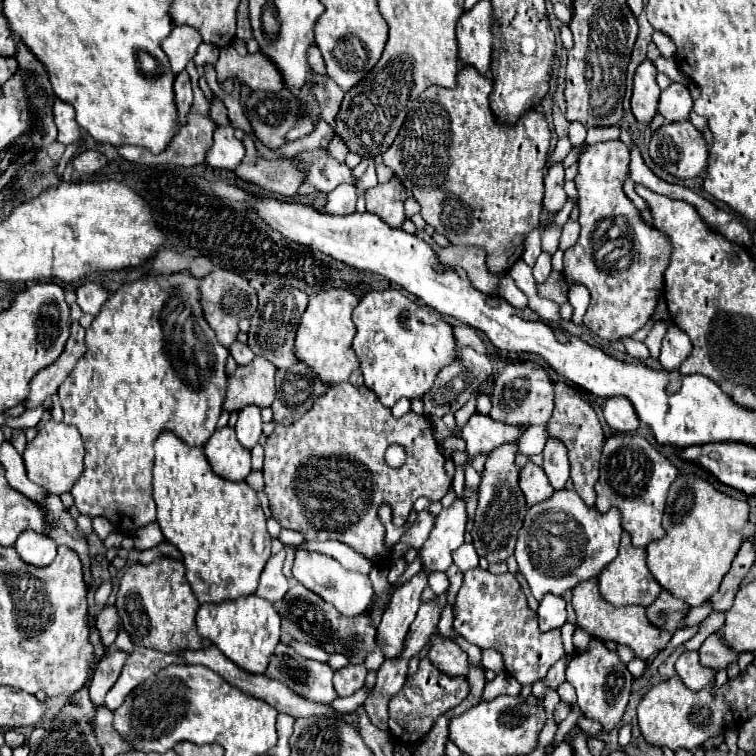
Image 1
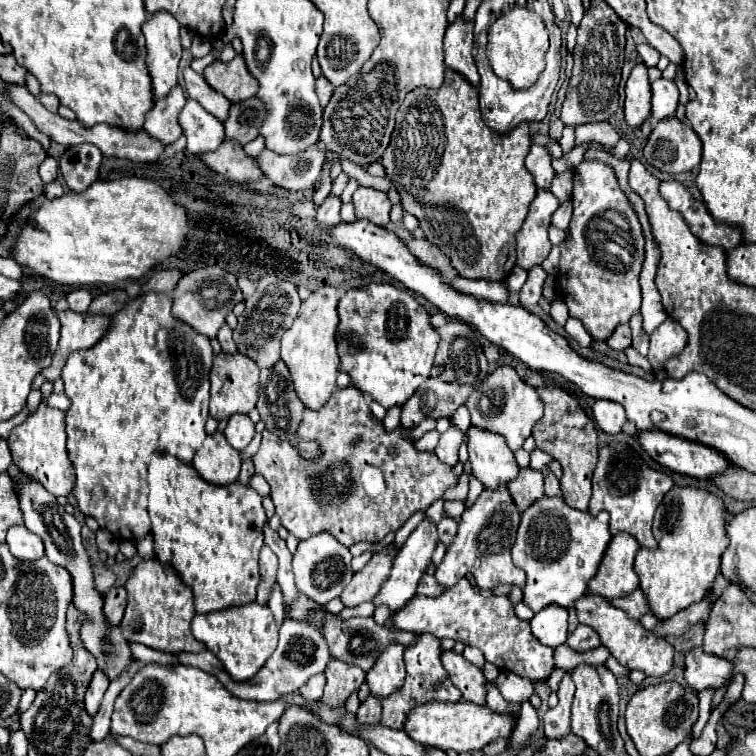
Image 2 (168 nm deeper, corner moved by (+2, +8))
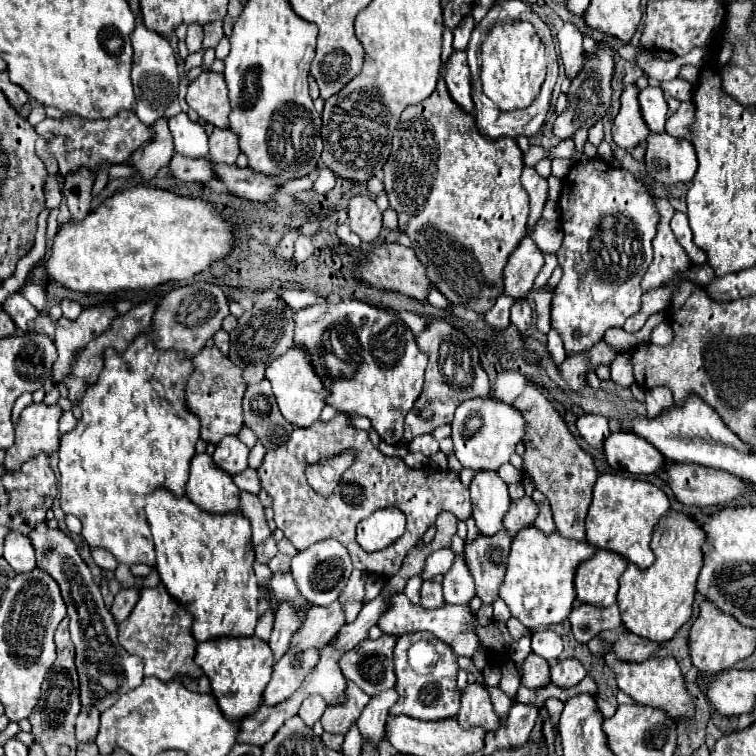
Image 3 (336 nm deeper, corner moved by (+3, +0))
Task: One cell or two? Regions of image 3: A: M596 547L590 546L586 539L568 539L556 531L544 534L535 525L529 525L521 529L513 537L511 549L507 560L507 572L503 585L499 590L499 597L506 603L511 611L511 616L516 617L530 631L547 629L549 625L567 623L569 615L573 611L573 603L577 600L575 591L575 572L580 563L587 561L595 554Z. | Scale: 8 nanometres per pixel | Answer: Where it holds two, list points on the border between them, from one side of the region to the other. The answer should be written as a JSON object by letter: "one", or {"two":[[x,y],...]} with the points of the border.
{"A":"one"}

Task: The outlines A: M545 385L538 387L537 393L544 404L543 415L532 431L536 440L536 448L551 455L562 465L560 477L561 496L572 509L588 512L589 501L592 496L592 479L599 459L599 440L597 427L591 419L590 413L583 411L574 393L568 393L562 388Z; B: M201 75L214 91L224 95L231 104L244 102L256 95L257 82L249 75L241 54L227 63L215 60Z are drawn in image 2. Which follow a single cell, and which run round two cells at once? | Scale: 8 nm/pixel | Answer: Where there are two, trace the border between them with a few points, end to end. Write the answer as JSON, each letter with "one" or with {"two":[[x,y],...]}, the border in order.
{"A":"one","B":"one"}

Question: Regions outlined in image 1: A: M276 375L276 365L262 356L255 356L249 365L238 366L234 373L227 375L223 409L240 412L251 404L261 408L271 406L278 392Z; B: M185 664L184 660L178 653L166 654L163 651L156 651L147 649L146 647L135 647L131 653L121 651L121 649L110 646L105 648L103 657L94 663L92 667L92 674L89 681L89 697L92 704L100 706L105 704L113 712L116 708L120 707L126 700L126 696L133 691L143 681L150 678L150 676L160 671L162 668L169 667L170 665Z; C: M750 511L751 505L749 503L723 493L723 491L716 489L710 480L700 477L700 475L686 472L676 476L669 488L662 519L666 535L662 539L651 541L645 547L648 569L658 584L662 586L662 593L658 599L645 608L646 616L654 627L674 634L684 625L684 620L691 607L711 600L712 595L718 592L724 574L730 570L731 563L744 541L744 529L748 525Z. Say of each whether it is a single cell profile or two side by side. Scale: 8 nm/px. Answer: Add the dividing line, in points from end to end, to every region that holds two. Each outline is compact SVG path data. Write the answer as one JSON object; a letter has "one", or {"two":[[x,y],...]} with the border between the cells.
{"A":"one","B":{"two":[[129,654],[121,668],[120,674],[105,694],[105,703]]},"C":{"two":[[662,590],[669,590],[679,598],[683,598],[691,606]]}}

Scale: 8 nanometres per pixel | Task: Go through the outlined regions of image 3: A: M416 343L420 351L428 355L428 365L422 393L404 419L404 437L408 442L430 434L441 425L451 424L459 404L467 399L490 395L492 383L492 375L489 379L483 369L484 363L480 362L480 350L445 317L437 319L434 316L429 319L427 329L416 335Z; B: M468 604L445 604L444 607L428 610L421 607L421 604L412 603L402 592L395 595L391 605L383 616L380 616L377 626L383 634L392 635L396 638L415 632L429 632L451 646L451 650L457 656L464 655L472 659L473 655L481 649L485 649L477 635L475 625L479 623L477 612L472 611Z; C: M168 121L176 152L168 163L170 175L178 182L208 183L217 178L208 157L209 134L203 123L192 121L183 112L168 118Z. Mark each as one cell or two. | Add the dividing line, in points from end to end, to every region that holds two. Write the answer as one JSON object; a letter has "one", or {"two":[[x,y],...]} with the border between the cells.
{"A":"one","B":"one","C":{"two":[[176,152],[189,157],[207,157]]}}

